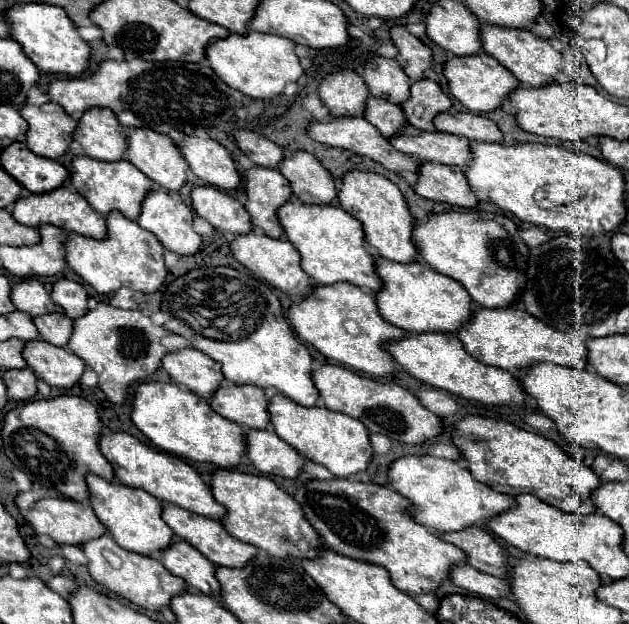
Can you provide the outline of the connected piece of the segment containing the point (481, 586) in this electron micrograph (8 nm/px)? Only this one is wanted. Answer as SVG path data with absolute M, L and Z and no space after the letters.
M469 564L453 566L453 568L449 570L449 578L447 578L447 580L453 582L455 586L465 588L465 590L471 592L471 594L477 594L477 596L499 598L499 596L509 594L509 584L507 584L507 580L495 578L495 576L489 576L489 574L483 574L483 572L475 570L475 568L469 566Z

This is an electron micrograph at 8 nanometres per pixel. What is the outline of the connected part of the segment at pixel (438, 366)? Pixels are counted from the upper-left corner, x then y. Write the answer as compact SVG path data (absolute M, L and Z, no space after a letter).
M421 332L421 334L405 334L399 340L387 342L383 346L395 362L403 366L405 372L415 376L427 386L447 390L451 394L463 396L467 400L477 400L483 404L523 404L525 392L519 380L497 366L487 366L463 350L463 344L455 336L455 332Z

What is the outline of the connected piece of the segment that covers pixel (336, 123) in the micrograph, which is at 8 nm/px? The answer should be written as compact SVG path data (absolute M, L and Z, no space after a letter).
M329 116L325 120L311 120L309 122L309 138L311 140L317 140L319 144L325 144L325 146L335 146L335 148L345 148L345 150L351 150L355 154L361 154L361 156L367 156L379 164L383 164L387 170L391 172L403 172L403 170L409 170L409 172L417 172L419 168L419 160L417 158L411 158L399 150L395 150L385 136L381 136L381 132L371 126L369 122L363 120L363 116L343 116L343 118L335 118L335 116Z

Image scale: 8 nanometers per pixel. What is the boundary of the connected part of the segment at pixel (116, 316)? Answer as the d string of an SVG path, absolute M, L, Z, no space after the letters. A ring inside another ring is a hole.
M101 302L97 308L87 310L85 316L73 320L73 334L67 348L99 374L99 388L105 396L115 404L123 404L131 386L147 380L147 376L161 366L161 358L167 352L161 346L161 338L165 334L167 330L163 326L155 326L147 314L139 310L113 308Z

